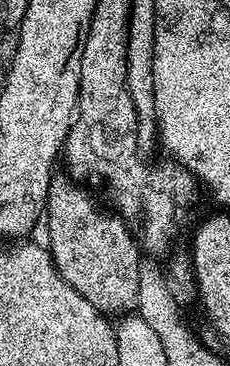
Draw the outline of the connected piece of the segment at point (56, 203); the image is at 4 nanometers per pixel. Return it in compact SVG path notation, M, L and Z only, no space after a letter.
M67 174L53 175L46 209L46 247L62 278L66 278L90 306L105 314L124 314L136 307L142 248L137 237L136 240L132 237L128 229L131 227L111 211L100 212L95 198L84 188L87 187L83 183Z

